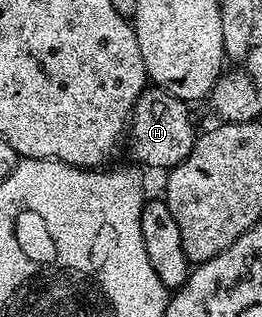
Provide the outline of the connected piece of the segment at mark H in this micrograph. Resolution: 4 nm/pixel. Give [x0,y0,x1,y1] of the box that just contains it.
[128,86,195,170]

